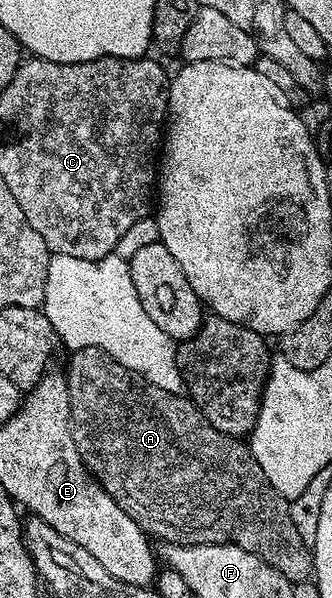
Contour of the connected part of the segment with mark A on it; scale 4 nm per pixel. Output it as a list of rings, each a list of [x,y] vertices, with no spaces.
[[[79,348],[72,351],[68,356],[70,358],[67,381],[69,399],[71,400],[71,420],[73,421],[75,444],[79,448],[81,459],[84,460],[85,466],[94,479],[100,482],[101,487],[113,497],[115,504],[119,504],[119,508],[123,508],[123,512],[127,516],[131,516],[131,520],[135,520],[135,524],[139,524],[139,528],[145,531],[150,539],[161,538],[162,543],[174,542],[180,546],[227,544],[229,542],[233,546],[257,554],[264,562],[271,564],[271,568],[283,572],[283,576],[287,576],[289,582],[303,582],[313,574],[313,551],[303,540],[303,536],[299,536],[295,524],[291,524],[290,499],[283,497],[279,492],[275,492],[275,488],[269,483],[267,476],[263,476],[263,468],[259,468],[255,456],[247,449],[246,443],[240,437],[219,432],[202,416],[197,405],[190,402],[188,397],[163,392],[163,388],[159,388],[148,382],[143,376],[131,372],[126,366],[119,364],[119,360],[107,356],[107,352],[103,352],[103,348]]]

